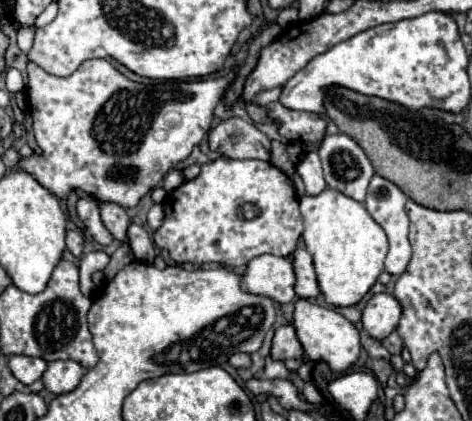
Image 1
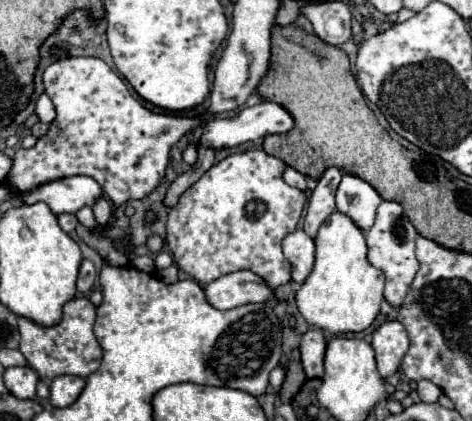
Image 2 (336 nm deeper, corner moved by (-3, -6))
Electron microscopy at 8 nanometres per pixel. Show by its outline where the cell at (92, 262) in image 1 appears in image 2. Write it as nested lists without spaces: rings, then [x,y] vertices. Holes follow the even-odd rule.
[[[101,196],[101,198],[93,204],[93,212],[95,212],[97,222],[99,222],[101,226],[105,226],[107,220],[109,220],[109,216],[111,216],[111,204],[109,204],[109,200],[107,200],[105,196]]]

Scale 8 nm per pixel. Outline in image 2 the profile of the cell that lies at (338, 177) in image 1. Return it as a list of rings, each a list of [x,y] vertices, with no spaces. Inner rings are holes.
[[[343,174],[343,180],[337,188],[337,212],[349,216],[349,220],[367,232],[373,226],[379,204],[381,196],[371,184],[357,176]]]

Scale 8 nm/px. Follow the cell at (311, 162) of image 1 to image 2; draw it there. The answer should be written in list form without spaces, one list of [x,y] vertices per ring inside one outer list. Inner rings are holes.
[[[329,168],[317,182],[317,188],[311,192],[307,214],[305,214],[305,234],[315,238],[321,224],[335,212],[335,192],[341,182],[341,170]]]

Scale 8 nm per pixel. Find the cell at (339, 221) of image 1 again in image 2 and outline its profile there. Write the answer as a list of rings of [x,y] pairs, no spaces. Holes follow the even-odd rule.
[[[333,212],[315,238],[315,266],[295,296],[295,304],[309,326],[333,336],[361,332],[373,324],[383,302],[385,276],[367,262],[365,234],[343,214]]]

